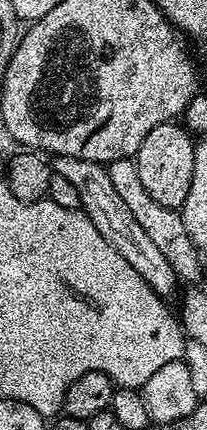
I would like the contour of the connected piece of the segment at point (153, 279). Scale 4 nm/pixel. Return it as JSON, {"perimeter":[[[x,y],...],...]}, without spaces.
{"perimeter":[[[68,156],[54,157],[50,161],[50,166],[52,173],[58,179],[60,176],[63,179],[62,183],[69,186],[72,192],[77,193],[79,208],[91,219],[93,226],[97,226],[97,230],[101,230],[101,238],[110,242],[113,250],[117,250],[117,254],[121,254],[121,258],[125,258],[125,262],[129,262],[129,266],[133,266],[133,270],[137,270],[137,274],[141,274],[141,278],[145,278],[145,282],[153,291],[161,298],[167,298],[167,295],[174,290],[175,284],[177,285],[173,266],[169,266],[165,254],[161,254],[161,250],[157,250],[153,238],[149,238],[149,234],[145,234],[145,229],[141,227],[141,222],[137,222],[133,210],[129,210],[129,206],[125,206],[121,194],[117,194],[117,190],[113,187],[107,168],[92,160],[69,158]]]}

